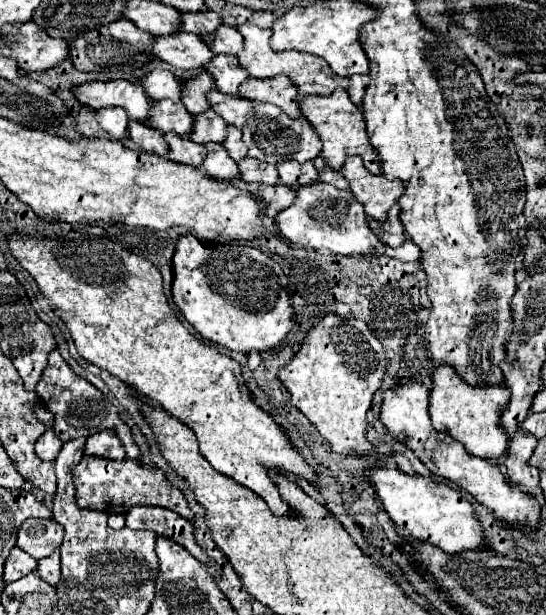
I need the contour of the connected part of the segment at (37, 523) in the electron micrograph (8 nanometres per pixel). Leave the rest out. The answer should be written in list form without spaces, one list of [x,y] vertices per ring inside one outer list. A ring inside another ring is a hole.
[[[29,519],[17,533],[17,547],[35,559],[43,559],[59,549],[63,541],[63,525],[55,519]]]

